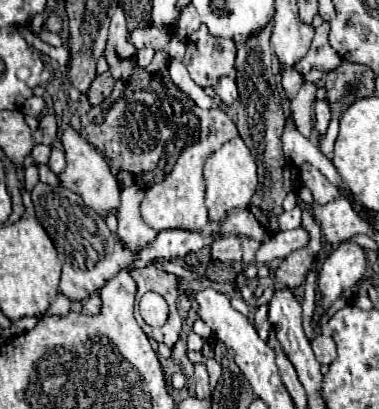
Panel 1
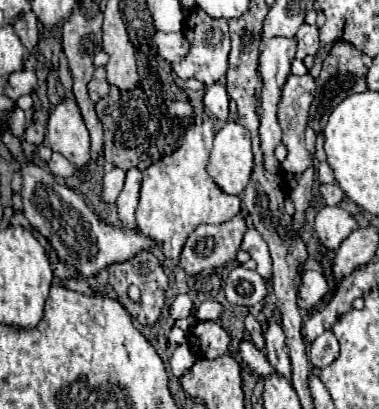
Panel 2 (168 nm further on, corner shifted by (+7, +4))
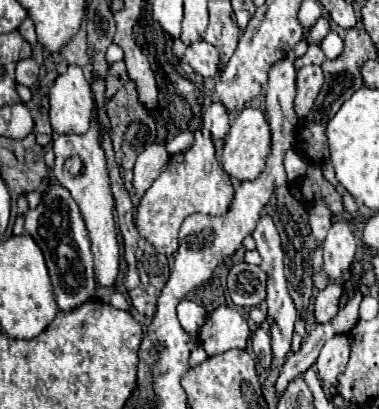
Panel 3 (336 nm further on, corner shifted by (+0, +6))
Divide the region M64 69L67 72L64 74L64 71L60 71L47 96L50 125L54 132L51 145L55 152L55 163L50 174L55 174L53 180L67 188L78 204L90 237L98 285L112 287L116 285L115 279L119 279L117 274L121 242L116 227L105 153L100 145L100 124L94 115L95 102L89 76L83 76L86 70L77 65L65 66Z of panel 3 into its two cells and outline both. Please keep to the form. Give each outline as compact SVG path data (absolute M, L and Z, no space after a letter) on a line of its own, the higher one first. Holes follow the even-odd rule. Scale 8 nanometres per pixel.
M77 65L64 68L67 72L60 71L59 77L51 84L48 92L48 113L50 125L54 135L83 135L91 127L94 115L95 102L90 88L89 76L83 76L86 70Z
M94 116L87 133L83 135L54 135L51 145L55 152L55 163L50 174L55 174L55 178L52 177L53 180L67 188L75 203L78 204L90 237L97 283L103 287L115 286L115 279L119 279L117 274L120 267L121 242L116 227L114 200L105 153L100 145L100 124Z

